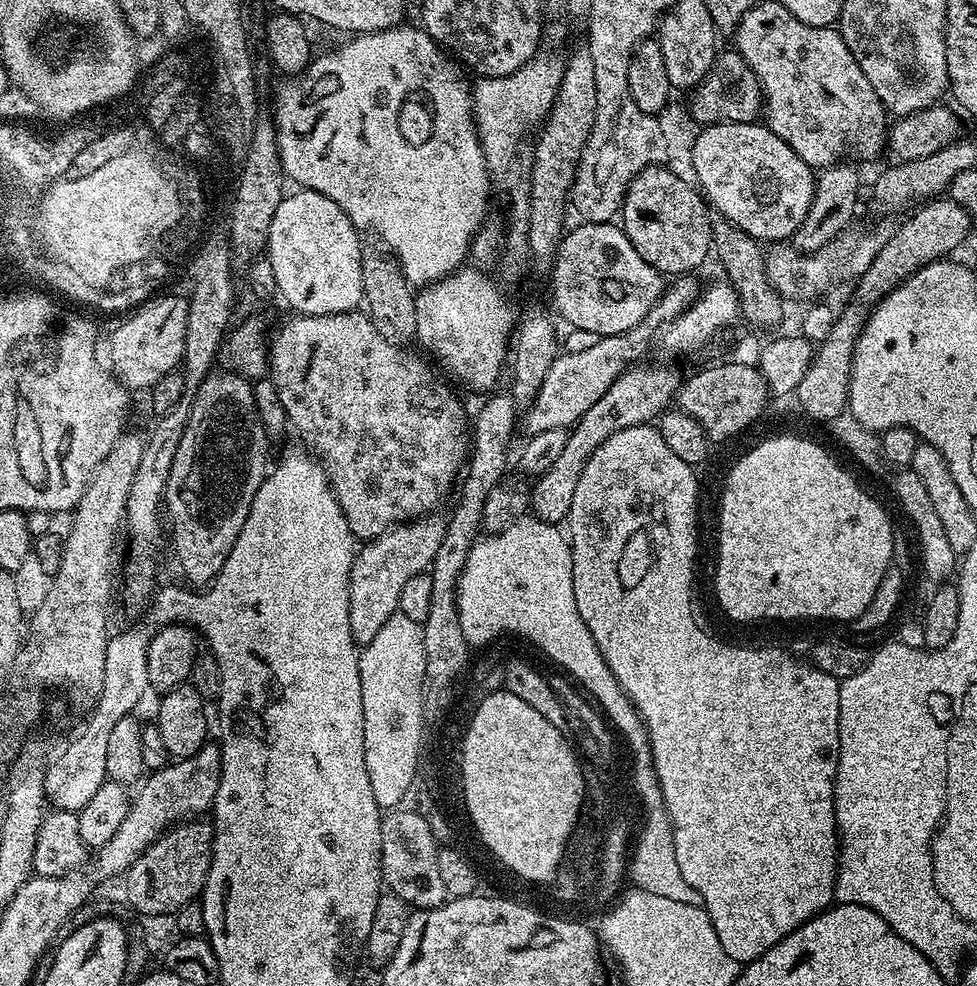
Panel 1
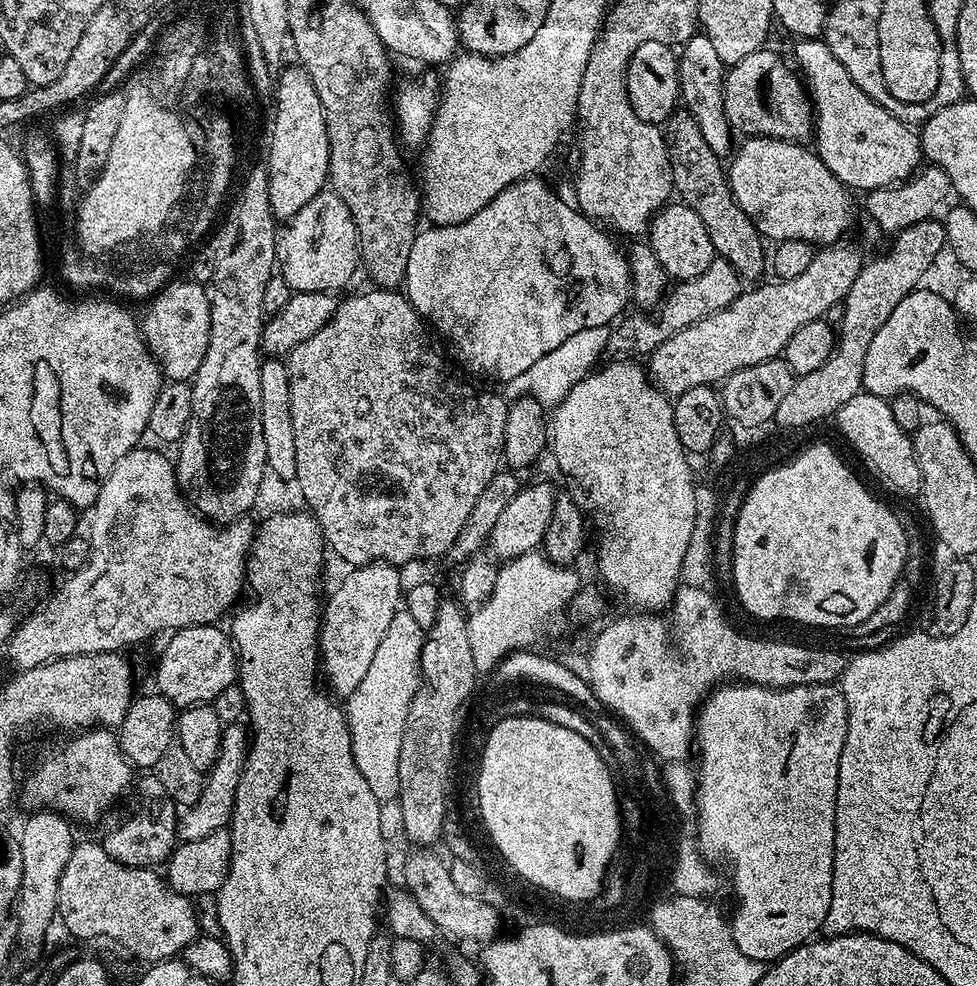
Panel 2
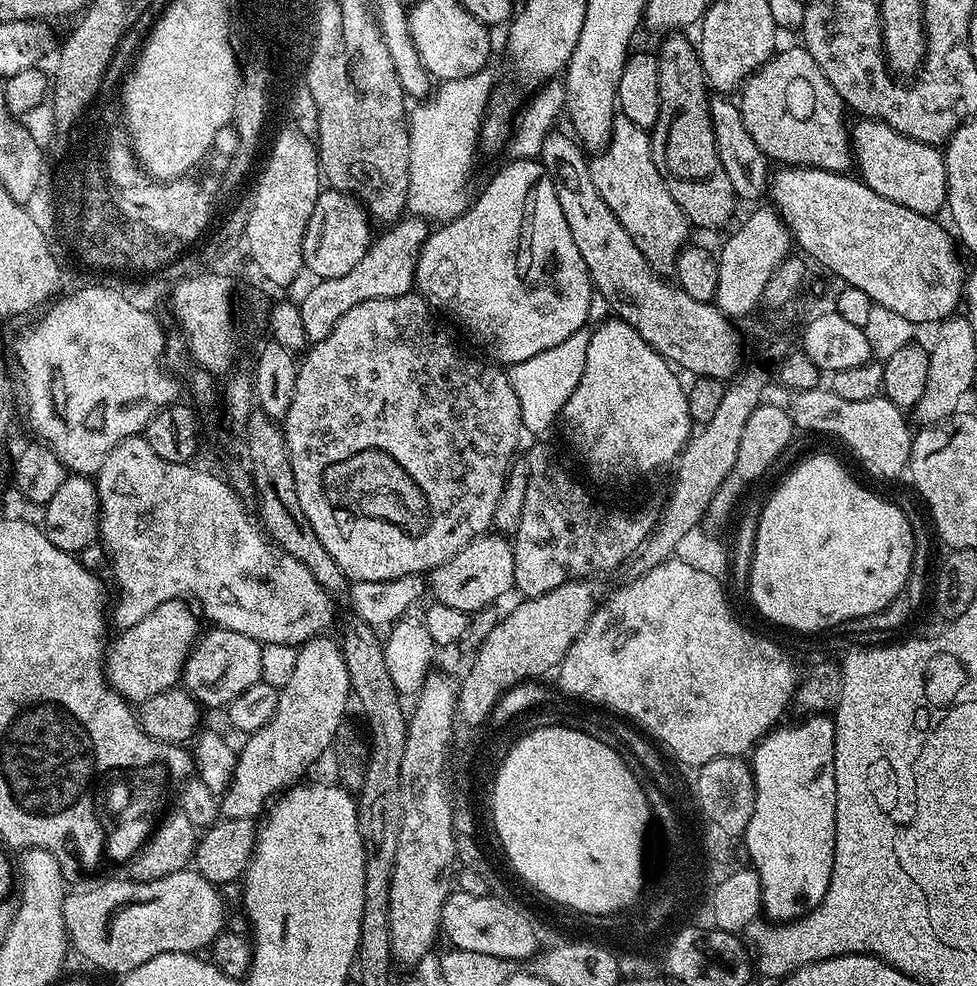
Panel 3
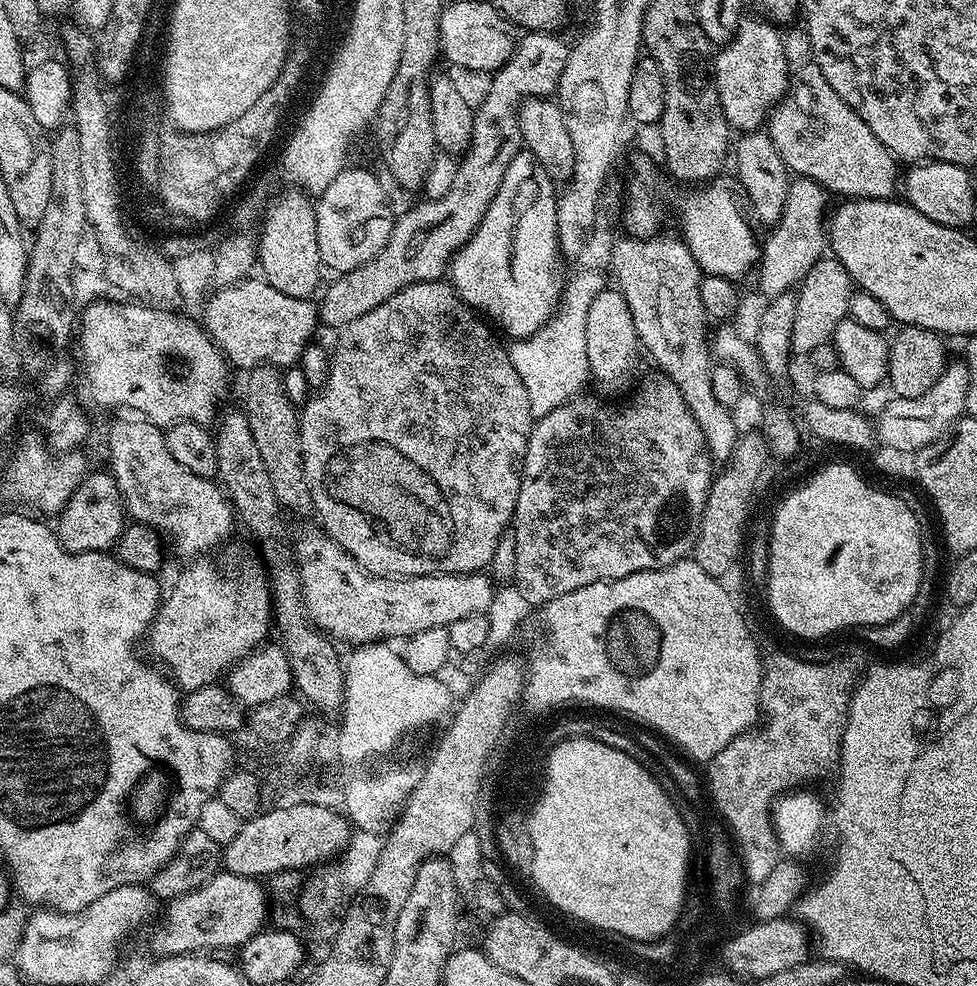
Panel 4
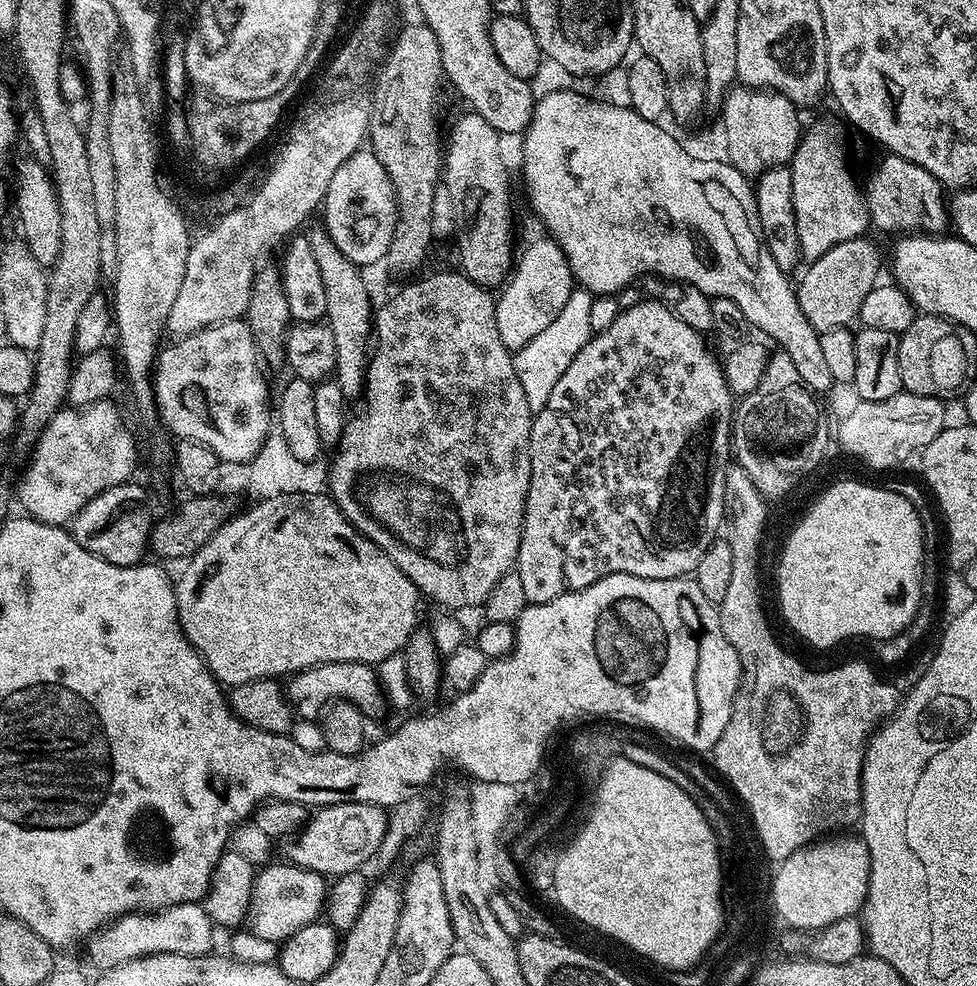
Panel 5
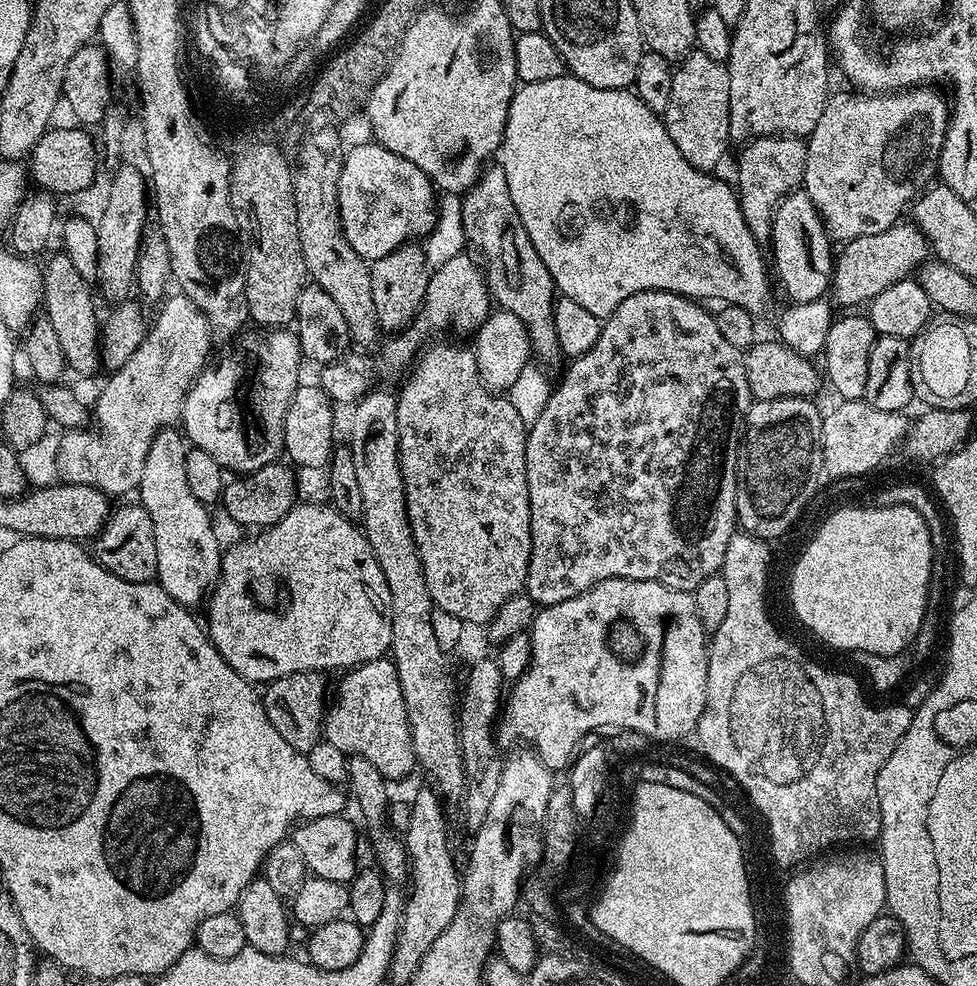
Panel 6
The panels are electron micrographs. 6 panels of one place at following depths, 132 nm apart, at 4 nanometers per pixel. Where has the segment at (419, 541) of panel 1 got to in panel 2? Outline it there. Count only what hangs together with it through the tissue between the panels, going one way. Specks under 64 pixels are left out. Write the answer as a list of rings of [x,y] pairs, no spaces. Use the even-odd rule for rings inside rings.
[[[377,562],[375,564],[361,564],[353,567],[352,572],[332,592],[328,604],[322,608],[322,623],[318,637],[318,656],[322,661],[322,672],[328,675],[328,684],[340,695],[347,698],[356,689],[358,682],[362,682],[366,670],[370,667],[370,661],[378,650],[378,645],[386,634],[394,614],[402,604],[402,588],[400,592],[401,569],[395,564]]]

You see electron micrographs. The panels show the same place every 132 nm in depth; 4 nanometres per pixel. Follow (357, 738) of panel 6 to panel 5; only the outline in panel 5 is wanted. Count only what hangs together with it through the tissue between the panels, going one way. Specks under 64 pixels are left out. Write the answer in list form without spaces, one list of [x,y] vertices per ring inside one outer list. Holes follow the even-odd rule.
[[[330,662],[295,673],[287,681],[286,695],[289,704],[294,706],[295,715],[302,720],[319,721],[325,703],[335,699],[348,700],[365,714],[380,712],[386,707],[386,697],[381,689],[377,669],[371,664],[358,662]]]

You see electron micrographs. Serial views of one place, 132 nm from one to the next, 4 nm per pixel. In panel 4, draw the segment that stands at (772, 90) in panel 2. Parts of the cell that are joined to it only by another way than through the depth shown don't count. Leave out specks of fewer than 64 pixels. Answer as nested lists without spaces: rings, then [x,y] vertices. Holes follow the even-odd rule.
[[[814,62],[791,77],[783,101],[772,109],[766,131],[789,173],[821,184],[829,193],[854,200],[891,200],[898,192],[898,161],[874,138],[874,130],[826,82]]]

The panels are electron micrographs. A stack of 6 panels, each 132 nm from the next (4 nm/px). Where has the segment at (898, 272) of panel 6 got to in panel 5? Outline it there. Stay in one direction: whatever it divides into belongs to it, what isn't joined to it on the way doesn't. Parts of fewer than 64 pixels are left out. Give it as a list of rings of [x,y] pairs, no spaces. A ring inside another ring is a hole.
[[[866,236],[847,239],[807,265],[808,270],[796,289],[799,306],[813,331],[847,327],[859,317],[862,301],[879,283],[882,268],[882,254],[868,239]]]

